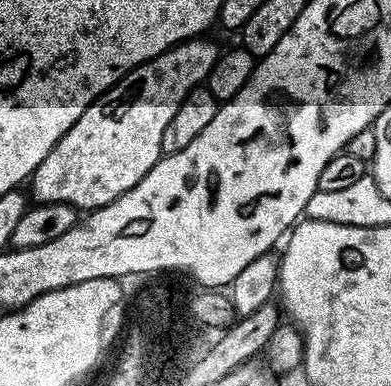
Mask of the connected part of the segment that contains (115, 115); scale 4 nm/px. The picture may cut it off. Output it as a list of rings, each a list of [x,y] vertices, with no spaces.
[[[196,37],[184,43],[179,43],[167,51],[163,51],[157,57],[149,60],[149,62],[145,62],[127,72],[127,75],[123,79],[119,79],[117,83],[114,83],[104,95],[93,100],[85,109],[85,113],[81,113],[81,117],[77,117],[77,121],[73,121],[73,125],[64,133],[61,141],[57,141],[57,145],[53,145],[53,149],[49,149],[45,161],[41,161],[41,165],[37,165],[37,169],[30,177],[30,198],[35,203],[68,203],[80,212],[90,213],[98,211],[100,207],[109,205],[113,201],[117,201],[117,197],[121,197],[129,189],[133,189],[133,185],[137,185],[137,181],[141,181],[141,177],[145,177],[145,173],[149,173],[149,169],[153,169],[155,162],[163,155],[161,137],[165,137],[165,129],[169,125],[169,121],[173,121],[174,115],[177,114],[177,109],[181,109],[181,101],[185,101],[185,97],[189,92],[194,91],[196,87],[200,86],[206,80],[208,73],[212,71],[213,65],[219,60],[220,54],[220,47],[218,48],[213,42],[207,40],[207,37]]]

